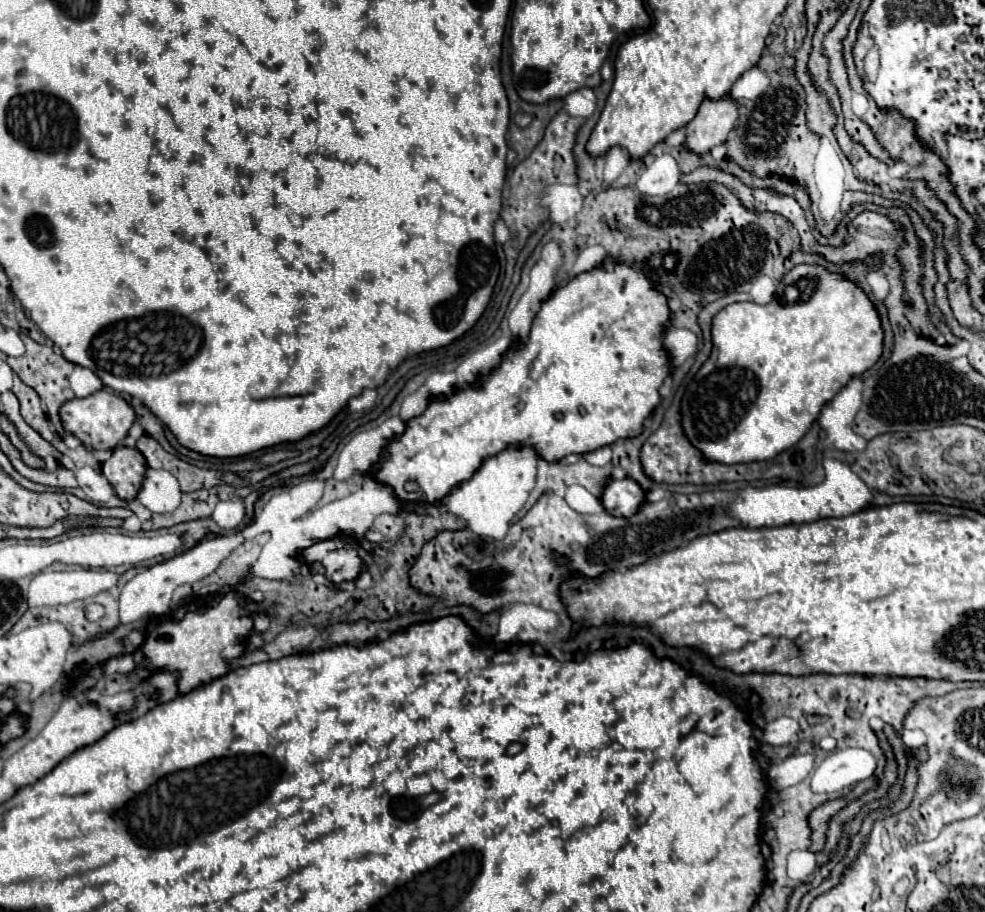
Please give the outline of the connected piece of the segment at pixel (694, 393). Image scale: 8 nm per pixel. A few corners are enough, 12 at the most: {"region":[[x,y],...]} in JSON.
{"region":[[818,264],[714,316],[682,426],[770,460],[884,350],[866,292]]}

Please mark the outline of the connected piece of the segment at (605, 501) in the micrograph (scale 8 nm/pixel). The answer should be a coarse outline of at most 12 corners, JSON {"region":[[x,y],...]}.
{"region":[[612,478],[602,506],[612,516],[634,516],[646,492],[632,478]]}

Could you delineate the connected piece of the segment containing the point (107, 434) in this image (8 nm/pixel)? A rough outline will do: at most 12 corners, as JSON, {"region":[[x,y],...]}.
{"region":[[102,388],[60,408],[66,432],[86,448],[112,450],[136,414]]}

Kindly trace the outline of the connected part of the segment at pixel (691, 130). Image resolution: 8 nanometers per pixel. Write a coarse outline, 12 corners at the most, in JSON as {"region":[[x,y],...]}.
{"region":[[706,98],[686,124],[686,146],[698,154],[726,142],[740,106]]}

